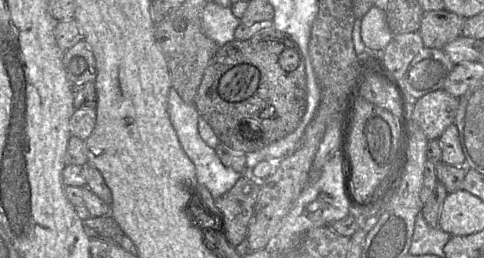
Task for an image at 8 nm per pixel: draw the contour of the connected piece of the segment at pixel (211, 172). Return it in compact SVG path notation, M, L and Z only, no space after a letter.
M174 87L170 88L168 97L168 111L171 124L175 129L180 145L195 166L198 184L204 186L213 199L217 199L229 191L242 174L232 168L225 167L213 148L209 147L200 137L198 119L200 117L194 104L185 103Z

